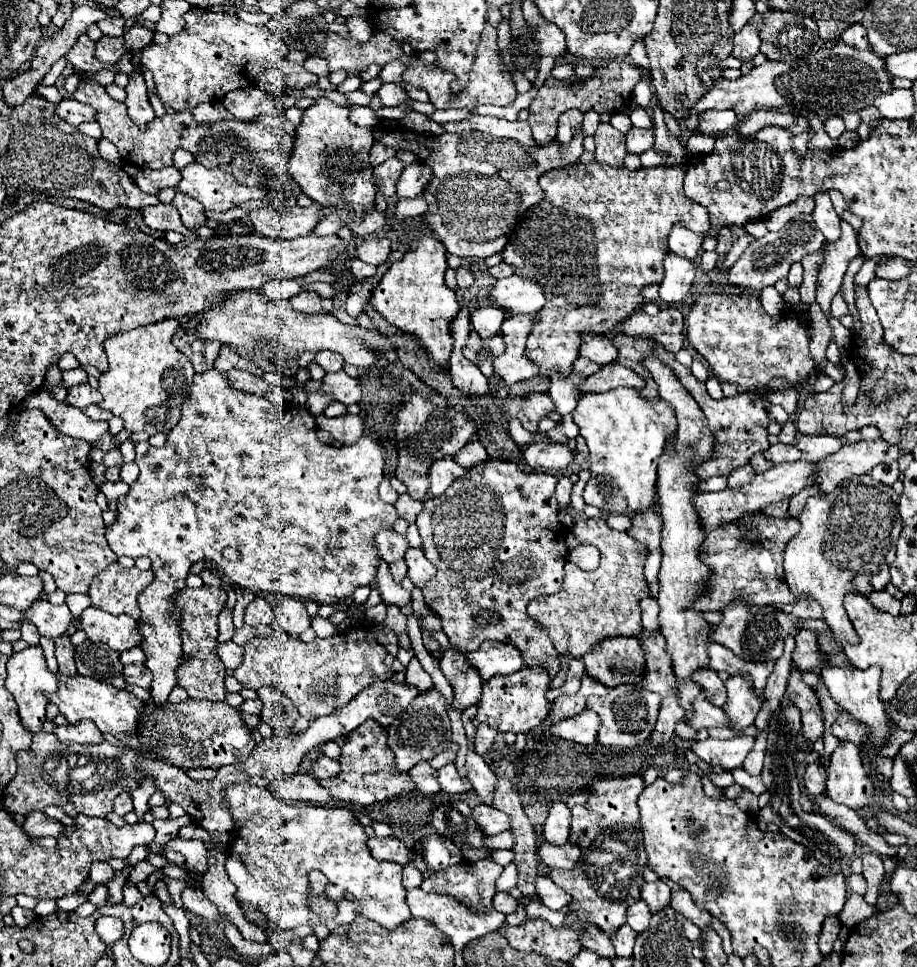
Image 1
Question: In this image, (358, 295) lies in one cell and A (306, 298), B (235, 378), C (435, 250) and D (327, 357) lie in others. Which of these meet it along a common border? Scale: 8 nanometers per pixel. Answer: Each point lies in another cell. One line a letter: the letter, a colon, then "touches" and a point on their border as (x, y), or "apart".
A: apart
B: apart
C: touches (387, 269)
D: apart

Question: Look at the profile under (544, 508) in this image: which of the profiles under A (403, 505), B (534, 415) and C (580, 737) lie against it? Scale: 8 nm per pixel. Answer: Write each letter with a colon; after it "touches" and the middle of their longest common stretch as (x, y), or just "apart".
A: touches (419, 512)
B: apart
C: apart

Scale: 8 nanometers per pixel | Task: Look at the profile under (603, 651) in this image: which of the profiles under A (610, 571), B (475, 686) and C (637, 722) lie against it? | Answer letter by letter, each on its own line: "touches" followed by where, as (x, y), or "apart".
A: touches (606, 638)
B: apart
C: touches (625, 684)

